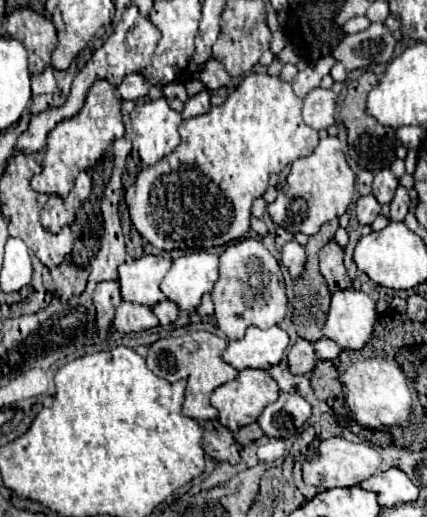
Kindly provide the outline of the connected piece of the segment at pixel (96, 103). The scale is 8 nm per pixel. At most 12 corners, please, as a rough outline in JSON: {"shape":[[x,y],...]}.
{"shape":[[96,81],[46,141],[36,193],[68,197],[80,171],[124,135],[120,103]]}

